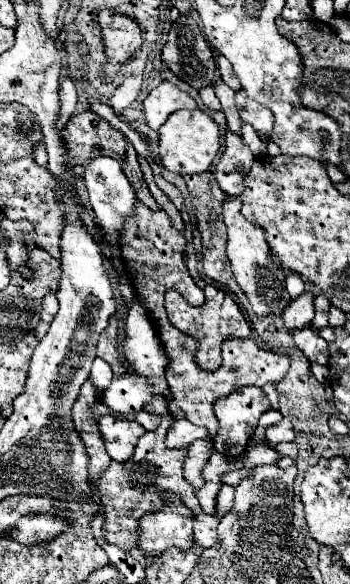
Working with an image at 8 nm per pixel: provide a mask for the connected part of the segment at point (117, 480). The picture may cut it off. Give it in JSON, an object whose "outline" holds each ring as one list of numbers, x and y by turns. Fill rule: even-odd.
{"outline":[[156,397,148,407,144,407,150,413,156,413,162,417,162,423,156,431,146,433,140,437,134,457,128,463,116,463,112,461,110,467,104,471,104,475,98,481,102,505,104,505,104,539,110,541,110,545,118,545,124,551,132,551,138,547,138,519,146,513,152,513,162,507,160,495,164,491,174,491,182,497,184,505,198,515,202,509,198,505,198,499,194,495,194,487,186,483,182,475,182,463,186,457,186,451,170,451,164,445,168,427,172,425,172,415,168,413,168,401,164,397]]}

